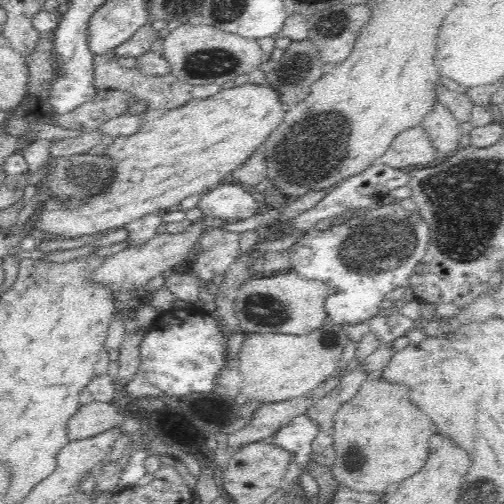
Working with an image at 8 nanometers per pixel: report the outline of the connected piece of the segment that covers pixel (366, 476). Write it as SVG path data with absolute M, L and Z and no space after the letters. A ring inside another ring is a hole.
M372 375L336 412L333 443L337 455L332 475L339 485L381 493L386 486L414 476L424 466L430 452L430 426L432 420L410 402L410 387Z

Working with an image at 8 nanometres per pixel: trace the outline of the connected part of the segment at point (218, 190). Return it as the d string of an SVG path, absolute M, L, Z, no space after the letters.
M226 179L200 197L197 208L210 218L220 218L229 223L252 218L259 214L260 202L246 192L240 182Z

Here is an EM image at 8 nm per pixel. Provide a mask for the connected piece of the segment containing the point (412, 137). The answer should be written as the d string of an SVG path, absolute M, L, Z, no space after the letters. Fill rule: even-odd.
M420 124L404 129L376 162L399 169L406 166L419 168L438 162L438 156L426 129Z

